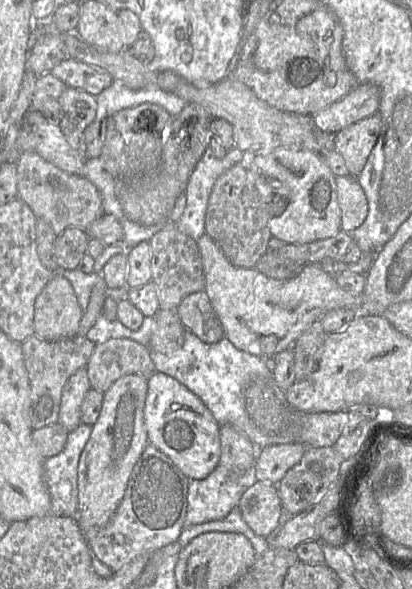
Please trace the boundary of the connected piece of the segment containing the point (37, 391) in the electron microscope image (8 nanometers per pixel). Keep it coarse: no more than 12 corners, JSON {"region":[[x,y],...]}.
{"region":[[83,335],[20,344],[30,423],[58,422],[63,389],[96,344]]}

